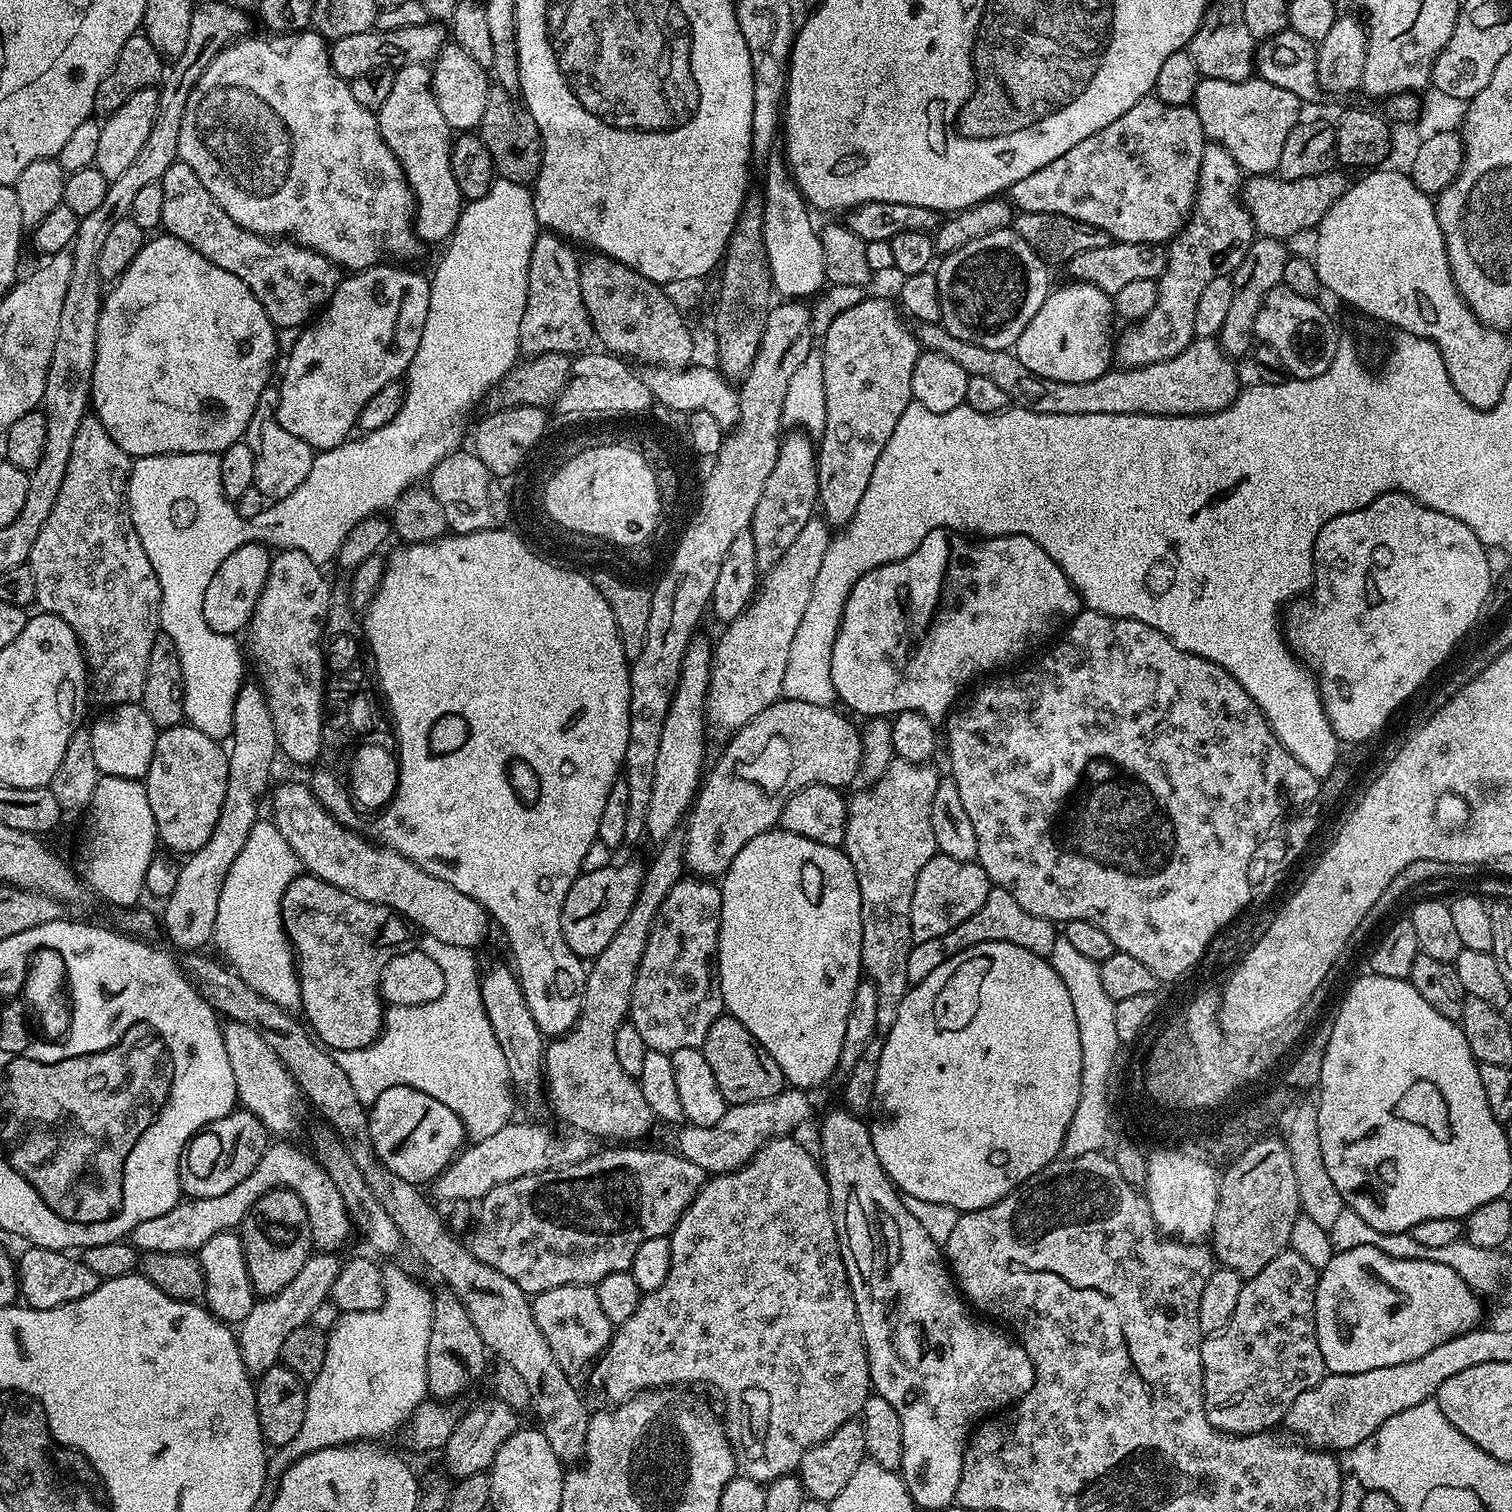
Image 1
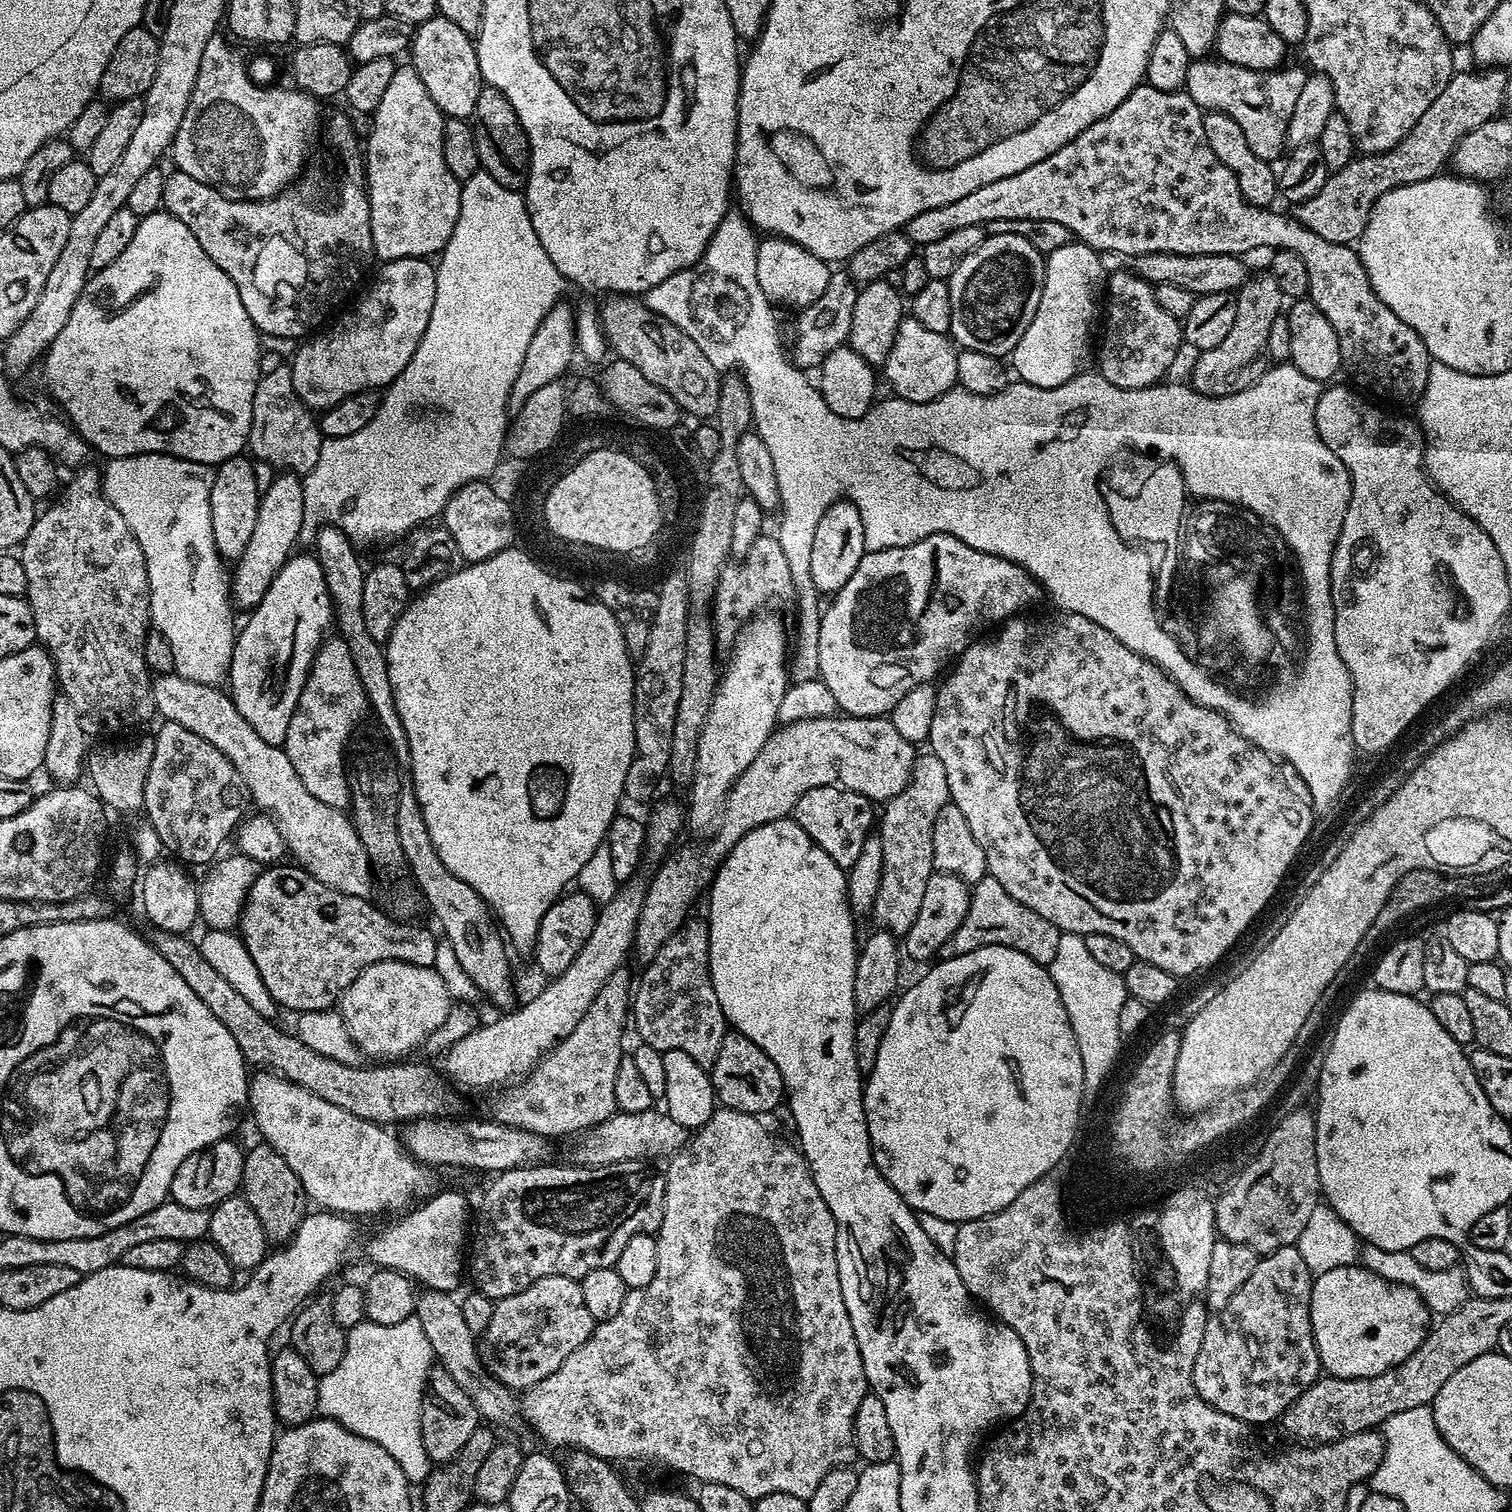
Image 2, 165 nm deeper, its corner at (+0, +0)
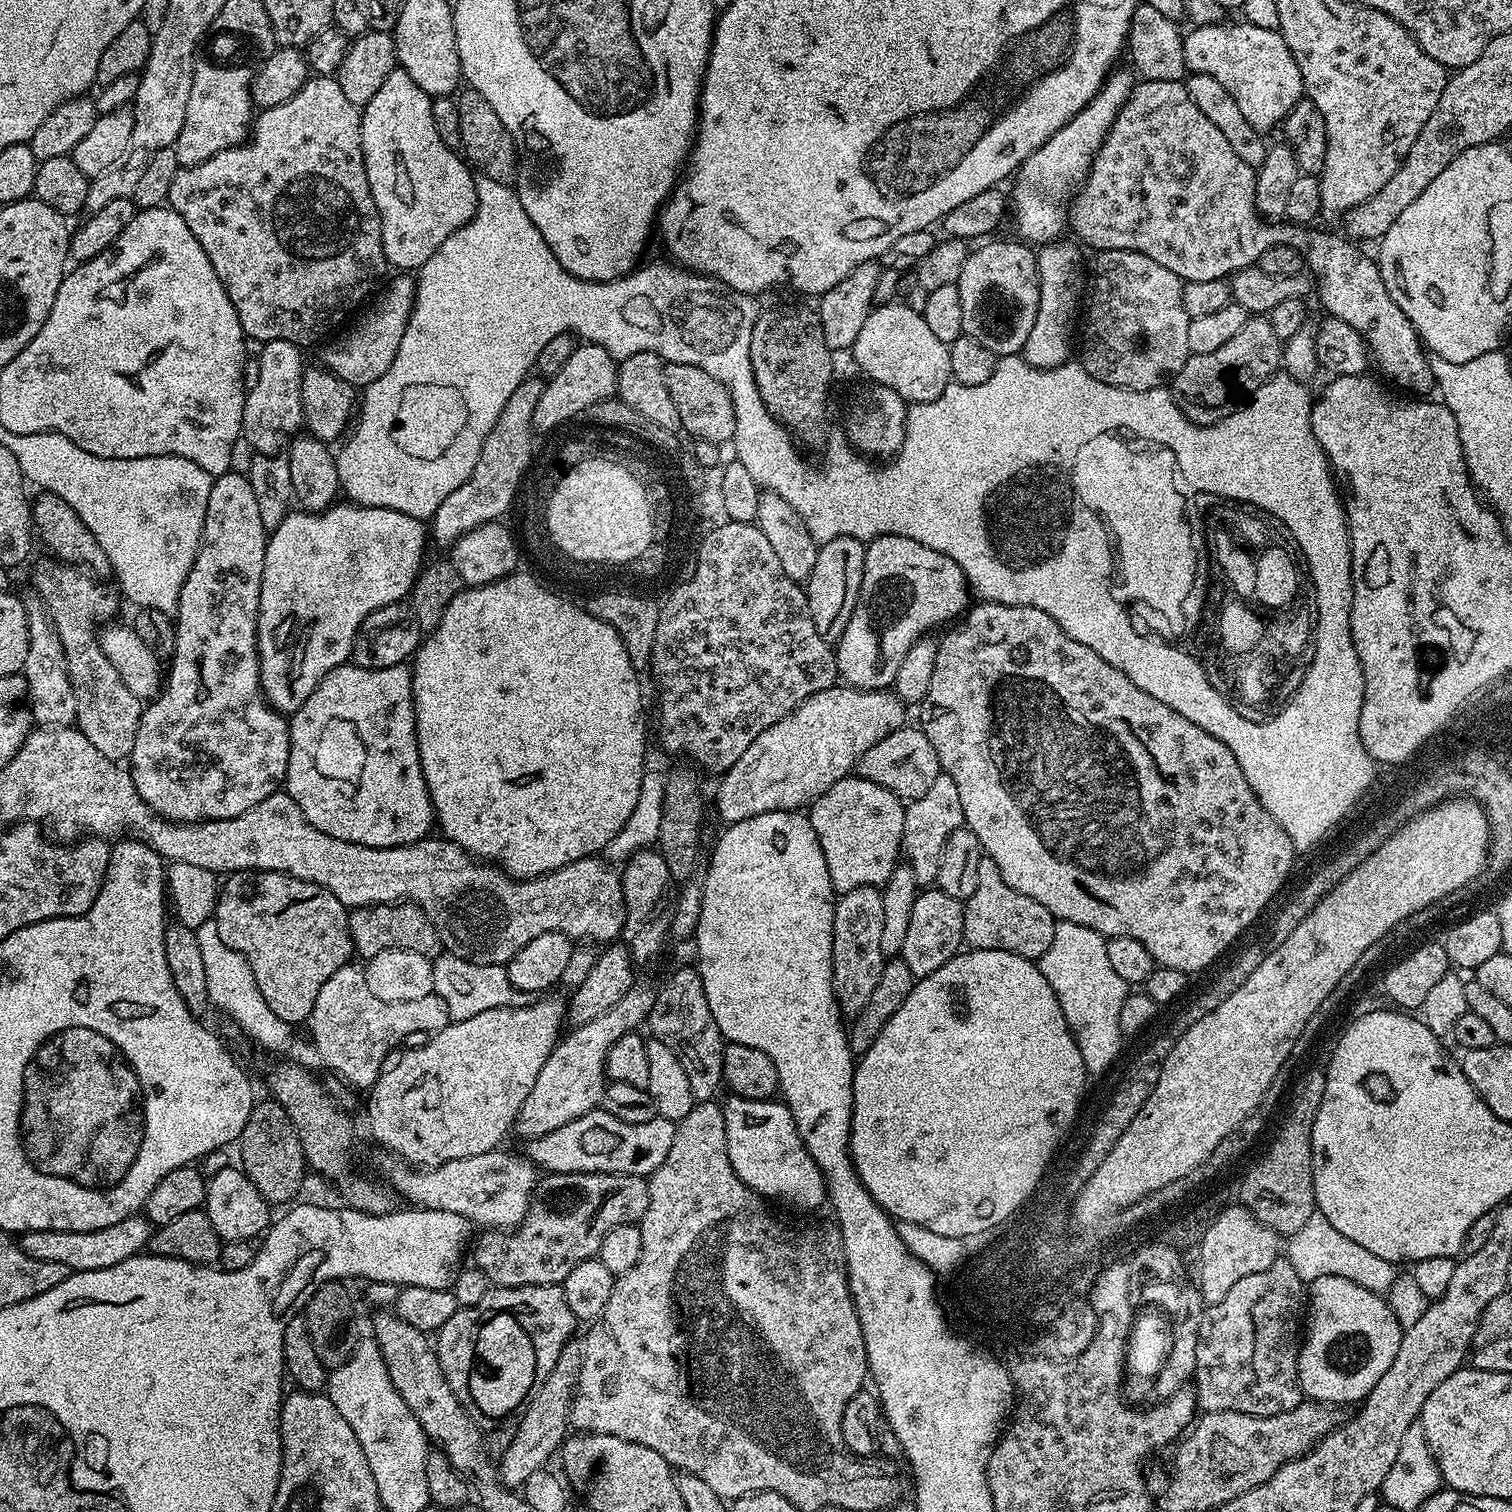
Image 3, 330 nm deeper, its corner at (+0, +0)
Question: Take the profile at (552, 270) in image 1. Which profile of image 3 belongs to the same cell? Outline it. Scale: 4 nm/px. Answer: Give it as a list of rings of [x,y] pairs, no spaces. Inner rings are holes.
[[[529,378],[521,382],[518,390],[510,394],[506,406],[502,406],[502,414],[498,414],[498,422],[494,422],[494,430],[482,442],[482,454],[478,454],[478,466],[474,466],[474,474],[430,518],[430,540],[433,545],[444,550],[451,549],[462,534],[474,530],[483,524],[491,524],[499,515],[500,491],[512,484],[519,476],[519,467],[528,460],[529,435],[532,432],[534,406],[538,406],[538,398],[542,398],[545,381]]]

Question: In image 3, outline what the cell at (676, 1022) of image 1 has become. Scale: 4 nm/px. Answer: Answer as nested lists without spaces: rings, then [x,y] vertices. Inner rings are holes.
[[[695,967],[680,968],[664,985],[659,985],[646,1028],[652,1031],[651,1039],[674,1050],[674,1058],[682,1062],[682,1070],[686,1070],[686,1079],[697,1102],[713,1099],[724,1084],[726,1041],[718,1030],[718,1022],[714,1022],[714,1014],[710,1014],[710,1002],[706,1002],[702,978]]]

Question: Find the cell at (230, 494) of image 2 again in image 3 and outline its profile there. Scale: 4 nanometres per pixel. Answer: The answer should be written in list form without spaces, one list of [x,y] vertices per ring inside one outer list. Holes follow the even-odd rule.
[[[229,470],[223,472],[220,476],[215,477],[212,481],[212,489],[210,490],[210,498],[206,502],[206,518],[202,526],[202,534],[200,535],[200,548],[196,552],[194,558],[194,566],[190,566],[190,574],[186,574],[186,582],[182,586],[182,594],[179,598],[179,606],[176,607],[174,613],[174,623],[176,626],[176,649],[170,661],[170,667],[167,669],[166,679],[163,681],[160,695],[155,700],[151,701],[145,707],[140,725],[138,726],[138,734],[134,738],[134,750],[130,757],[130,771],[132,774],[132,781],[138,790],[138,794],[142,797],[147,804],[152,807],[159,816],[164,817],[166,820],[172,820],[175,824],[199,824],[202,820],[225,820],[226,818],[238,818],[238,814],[246,814],[246,810],[250,810],[250,806],[258,806],[258,802],[262,802],[262,798],[270,798],[270,794],[274,794],[285,783],[288,775],[288,759],[290,758],[290,734],[288,733],[289,721],[286,719],[285,713],[276,711],[268,705],[268,701],[264,699],[264,692],[260,688],[260,659],[258,658],[258,610],[260,609],[260,595],[262,594],[262,570],[266,562],[266,546],[268,545],[269,533],[262,526],[262,514],[258,510],[258,502],[254,498],[254,486],[250,486],[247,475],[243,471],[236,472],[237,470]]]

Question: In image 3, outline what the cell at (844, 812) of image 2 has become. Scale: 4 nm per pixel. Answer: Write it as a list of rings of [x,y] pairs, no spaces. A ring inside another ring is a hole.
[[[859,774],[843,776],[826,794],[812,801],[806,815],[814,826],[814,834],[818,834],[833,893],[858,887],[880,888],[894,874],[902,860],[905,807],[905,801],[886,790],[886,786],[878,786],[878,782],[870,782]]]

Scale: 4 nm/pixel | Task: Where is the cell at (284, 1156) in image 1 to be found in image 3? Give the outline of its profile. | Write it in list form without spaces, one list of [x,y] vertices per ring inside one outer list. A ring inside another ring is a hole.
[[[137,1214],[122,1218],[122,1222],[114,1222],[114,1226],[102,1230],[30,1230],[19,1237],[18,1243],[30,1258],[39,1258],[41,1262],[62,1262],[69,1273],[89,1272],[113,1268],[118,1266],[118,1262],[126,1262],[126,1258],[141,1255],[147,1249],[153,1231],[152,1221],[143,1214]]]

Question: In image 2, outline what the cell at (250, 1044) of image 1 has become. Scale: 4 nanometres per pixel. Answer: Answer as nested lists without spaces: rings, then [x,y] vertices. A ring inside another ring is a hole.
[[[260,1070],[255,1073],[248,1081],[248,1108],[252,1112],[252,1120],[256,1123],[256,1128],[261,1132],[263,1143],[269,1144],[274,1150],[278,1150],[278,1154],[282,1154],[282,1158],[286,1158],[286,1166],[290,1166],[290,1170],[294,1170],[294,1174],[298,1174],[298,1178],[304,1187],[304,1194],[309,1201],[317,1209],[326,1212],[335,1212],[341,1216],[349,1218],[361,1218],[360,1216],[372,1216],[375,1212],[384,1212],[387,1208],[400,1208],[407,1200],[412,1200],[415,1196],[423,1197],[428,1187],[432,1184],[431,1167],[425,1166],[419,1160],[415,1160],[409,1154],[407,1148],[404,1147],[401,1137],[391,1136],[389,1129],[383,1124],[375,1124],[366,1118],[358,1118],[358,1114],[350,1114],[350,1110],[342,1110],[342,1106],[334,1106],[334,1102],[326,1102],[326,1098],[318,1098],[318,1094],[310,1094],[310,1090],[306,1090],[302,1086],[298,1086],[294,1082],[287,1080],[285,1076],[277,1076],[274,1072]]]

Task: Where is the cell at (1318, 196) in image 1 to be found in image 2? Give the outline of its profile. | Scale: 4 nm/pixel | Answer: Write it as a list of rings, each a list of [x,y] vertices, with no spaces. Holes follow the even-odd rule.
[[[1500,66],[1476,71],[1480,72],[1457,71],[1452,75],[1450,82],[1446,82],[1446,90],[1430,102],[1426,114],[1414,122],[1414,130],[1410,130],[1398,146],[1373,156],[1357,155],[1342,170],[1331,173],[1314,198],[1306,198],[1295,205],[1296,220],[1302,222],[1306,230],[1314,230],[1314,234],[1326,238],[1326,242],[1355,245],[1366,230],[1366,222],[1382,194],[1391,188],[1410,186],[1441,175],[1461,138],[1486,121],[1497,119],[1501,115],[1500,107],[1505,107],[1504,95],[1510,83],[1510,76],[1504,73],[1507,71]]]

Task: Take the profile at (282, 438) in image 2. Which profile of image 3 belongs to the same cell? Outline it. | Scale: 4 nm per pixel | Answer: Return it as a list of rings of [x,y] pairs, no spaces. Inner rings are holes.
[[[270,340],[258,358],[260,369],[256,372],[256,381],[253,384],[251,381],[247,389],[242,414],[242,436],[245,441],[248,439],[253,453],[275,455],[304,428],[302,374],[306,361],[300,352],[303,352],[301,345],[294,342]]]

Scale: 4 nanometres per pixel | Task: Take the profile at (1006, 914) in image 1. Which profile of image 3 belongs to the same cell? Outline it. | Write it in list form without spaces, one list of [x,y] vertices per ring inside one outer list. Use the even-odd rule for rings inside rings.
[[[981,855],[978,886],[964,904],[964,944],[969,949],[1006,950],[1036,962],[1050,950],[1057,923],[1042,902],[1034,902],[1034,898],[1026,898],[1026,894],[1018,894],[1018,890],[1006,886],[1002,874],[998,874],[998,866],[990,857]]]

